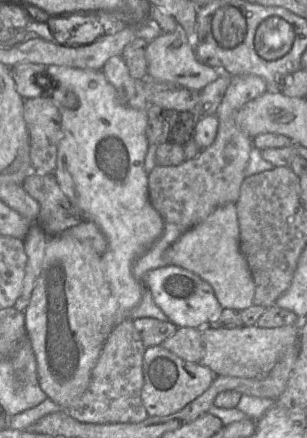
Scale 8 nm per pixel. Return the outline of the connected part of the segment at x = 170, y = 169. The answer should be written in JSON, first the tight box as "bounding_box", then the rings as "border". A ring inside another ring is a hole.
{"bounding_box":[148,74,269,230],"border":[[[252,74],[236,75],[217,108],[217,134],[207,148],[190,159],[175,166],[155,165],[148,174],[149,200],[164,222],[176,224],[187,230],[204,221],[217,207],[235,203],[245,179],[245,168],[253,148],[252,138],[236,123],[236,114],[247,102],[269,90],[262,77]]]}

